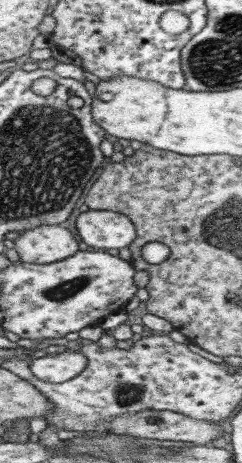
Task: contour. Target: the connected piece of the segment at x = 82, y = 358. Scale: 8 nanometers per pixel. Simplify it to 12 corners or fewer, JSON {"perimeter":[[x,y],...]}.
{"perimeter":[[66,350],[30,362],[40,380],[61,383],[88,364],[82,350]]}

